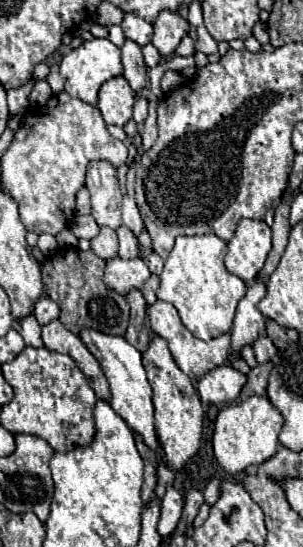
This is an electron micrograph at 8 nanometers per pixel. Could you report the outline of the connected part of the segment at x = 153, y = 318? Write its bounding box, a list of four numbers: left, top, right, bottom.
[147,300,231,382]

